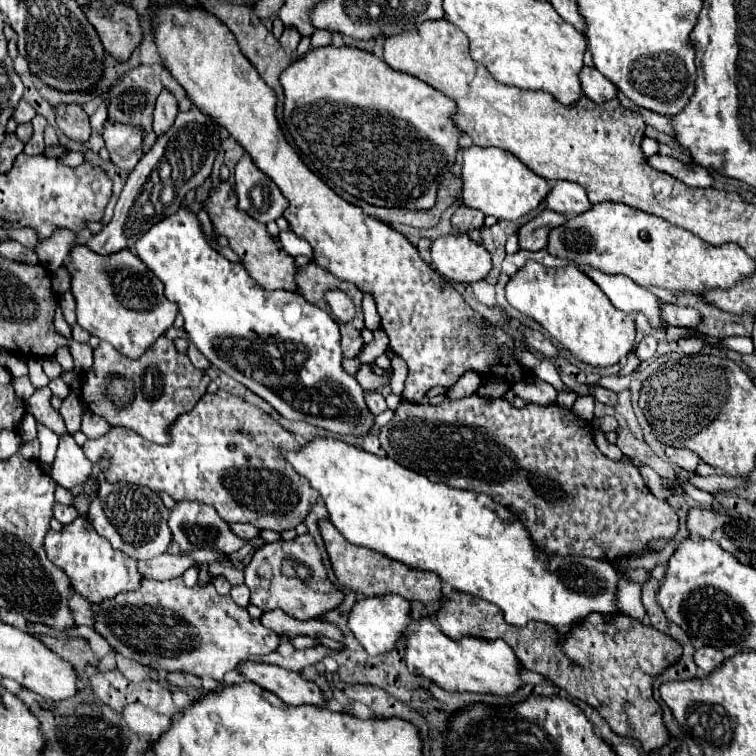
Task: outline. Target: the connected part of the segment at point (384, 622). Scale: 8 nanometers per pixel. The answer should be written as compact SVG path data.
M372 596L372 598L360 598L354 602L352 610L346 614L346 626L352 630L360 646L370 654L378 656L394 648L396 640L402 636L402 630L408 624L408 612L410 612L410 602L402 596Z

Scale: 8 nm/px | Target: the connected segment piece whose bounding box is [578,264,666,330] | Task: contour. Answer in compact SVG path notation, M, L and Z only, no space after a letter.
M578 264L580 270L584 270L610 298L610 302L622 310L622 312L642 312L648 318L650 328L654 330L666 330L666 322L660 318L660 306L658 298L650 294L646 288L634 284L630 278L622 274L604 274L592 266Z

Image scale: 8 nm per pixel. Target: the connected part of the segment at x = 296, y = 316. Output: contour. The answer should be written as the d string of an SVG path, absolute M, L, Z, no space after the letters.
M180 208L176 214L164 218L164 222L152 226L152 230L136 242L134 252L148 270L160 278L166 298L178 304L190 342L210 360L212 366L264 398L288 420L304 420L334 434L354 436L360 436L374 426L374 418L364 402L364 390L356 378L348 376L340 366L340 332L334 318L326 310L304 300L298 292L264 290L258 286L242 264L230 262L206 242L196 214Z

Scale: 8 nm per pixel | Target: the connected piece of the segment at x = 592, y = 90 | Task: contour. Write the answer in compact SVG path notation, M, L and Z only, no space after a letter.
M584 66L578 74L580 78L580 86L582 86L582 92L594 100L596 104L602 104L606 100L612 100L616 98L616 86L606 78L602 76L594 66Z

